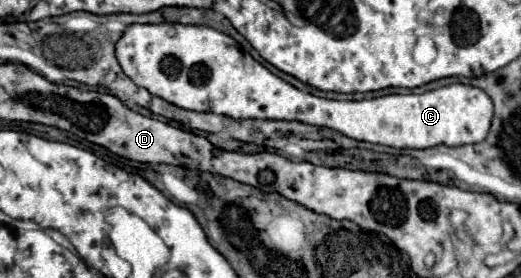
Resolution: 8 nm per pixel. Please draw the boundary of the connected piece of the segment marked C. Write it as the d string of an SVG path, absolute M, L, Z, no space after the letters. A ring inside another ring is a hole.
M129 25L125 35L115 45L117 61L123 73L139 87L145 87L151 95L157 95L181 109L189 111L213 111L233 119L287 119L301 121L317 127L329 127L355 141L379 143L395 149L427 149L435 145L461 147L465 143L485 141L493 117L493 103L489 95L471 85L447 85L421 95L385 95L365 101L331 101L299 91L281 77L273 75L267 67L255 61L249 53L243 53L235 39L229 35L197 25Z

